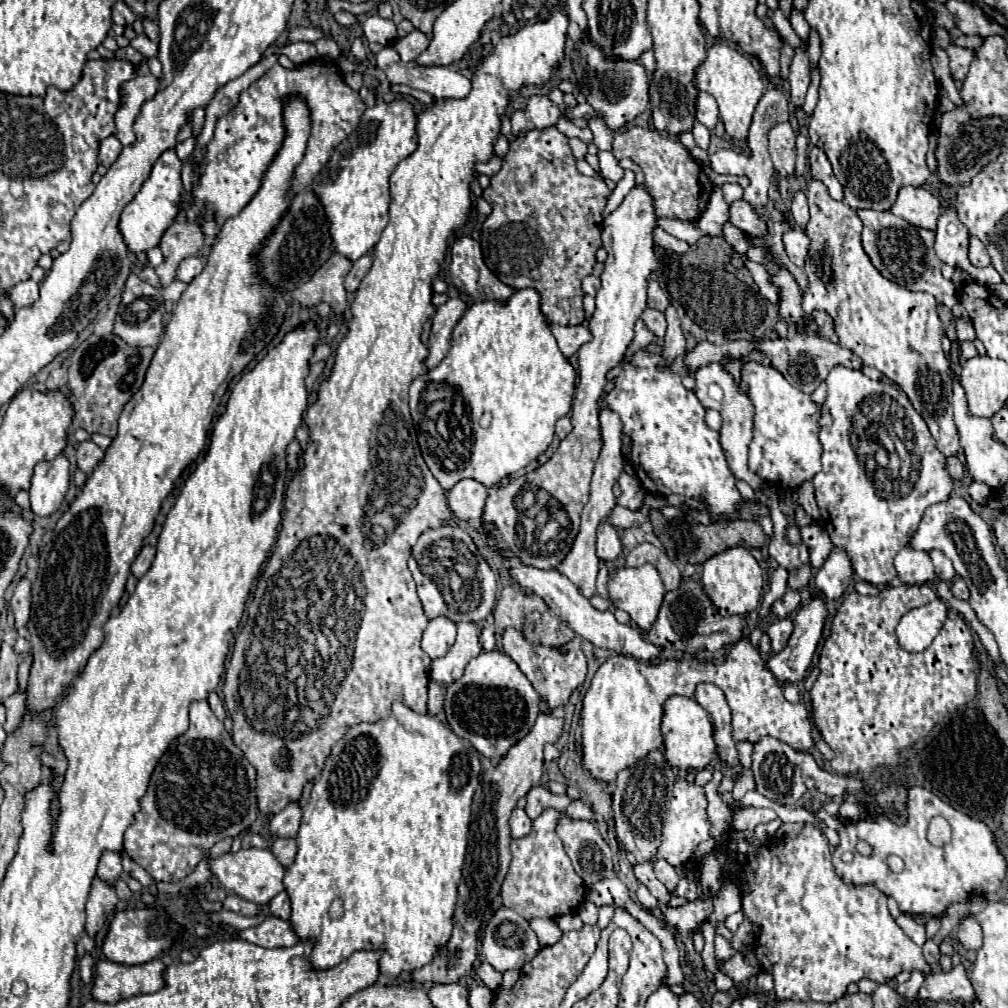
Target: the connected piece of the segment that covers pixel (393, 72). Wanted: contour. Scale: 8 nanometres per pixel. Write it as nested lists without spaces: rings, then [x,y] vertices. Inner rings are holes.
[[[385,46],[377,54],[375,60],[377,60],[377,68],[385,72],[385,76],[389,78],[391,84],[405,84],[405,86],[429,92],[429,94],[433,94],[435,98],[441,98],[441,100],[447,100],[447,98],[459,100],[459,98],[465,98],[471,92],[471,80],[467,76],[463,76],[461,72],[447,68],[447,66],[427,66],[427,68],[423,68],[423,66],[417,66],[415,62],[403,62],[393,46]]]

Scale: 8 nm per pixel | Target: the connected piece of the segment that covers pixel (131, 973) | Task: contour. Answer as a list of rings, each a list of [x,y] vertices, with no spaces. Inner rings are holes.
[[[159,958],[137,964],[125,966],[111,960],[99,960],[95,964],[95,978],[93,978],[93,998],[99,1002],[115,1004],[119,1000],[149,994],[163,988],[163,962]]]

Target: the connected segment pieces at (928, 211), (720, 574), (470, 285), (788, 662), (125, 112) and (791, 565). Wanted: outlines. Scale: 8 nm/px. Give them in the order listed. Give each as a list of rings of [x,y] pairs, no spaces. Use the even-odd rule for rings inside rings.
[[[905,186],[905,188],[899,190],[897,202],[891,208],[891,212],[895,216],[907,220],[909,224],[917,226],[917,228],[935,230],[937,228],[937,220],[939,220],[943,208],[941,208],[939,198],[935,198],[925,188]]]
[[[735,546],[729,548],[717,556],[711,556],[703,564],[703,576],[701,582],[705,586],[705,592],[717,606],[717,610],[723,616],[731,614],[749,614],[759,606],[761,600],[761,590],[763,590],[763,570],[759,562],[749,554],[747,548]]]
[[[459,236],[451,246],[451,284],[473,300],[507,300],[513,290],[505,286],[483,262],[481,244],[471,236]]]
[[[817,594],[807,606],[803,606],[803,608],[797,610],[797,616],[795,616],[795,620],[793,620],[795,630],[793,630],[793,634],[791,634],[787,646],[785,646],[779,654],[773,654],[773,656],[767,660],[767,664],[765,664],[765,668],[775,676],[775,680],[777,680],[779,686],[791,684],[791,682],[799,682],[799,680],[805,678],[805,672],[807,672],[807,668],[809,668],[809,664],[811,664],[811,658],[813,658],[813,652],[815,652],[815,648],[817,648],[817,644],[819,644],[819,640],[821,640],[825,616],[827,616],[825,600],[823,600],[819,594]]]
[[[141,62],[137,64],[137,78],[133,78],[131,82],[127,82],[123,86],[123,98],[121,98],[121,108],[115,116],[115,124],[117,124],[117,138],[123,146],[129,146],[136,140],[133,131],[133,125],[139,108],[143,106],[145,100],[149,100],[151,96],[155,96],[155,92],[159,92],[159,82],[155,80],[155,76],[149,72],[147,64]]]
[[[777,502],[771,506],[771,518],[773,518],[773,536],[769,538],[769,556],[785,570],[795,570],[801,568],[803,564],[809,564],[809,550],[803,544],[791,545],[785,540],[785,530],[787,530],[787,516],[779,510]]]

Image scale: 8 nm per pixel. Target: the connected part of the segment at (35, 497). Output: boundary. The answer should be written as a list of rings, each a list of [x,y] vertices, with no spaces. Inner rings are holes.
[[[59,454],[55,460],[43,460],[35,466],[31,478],[31,510],[37,516],[51,516],[63,502],[69,488],[69,460]]]

